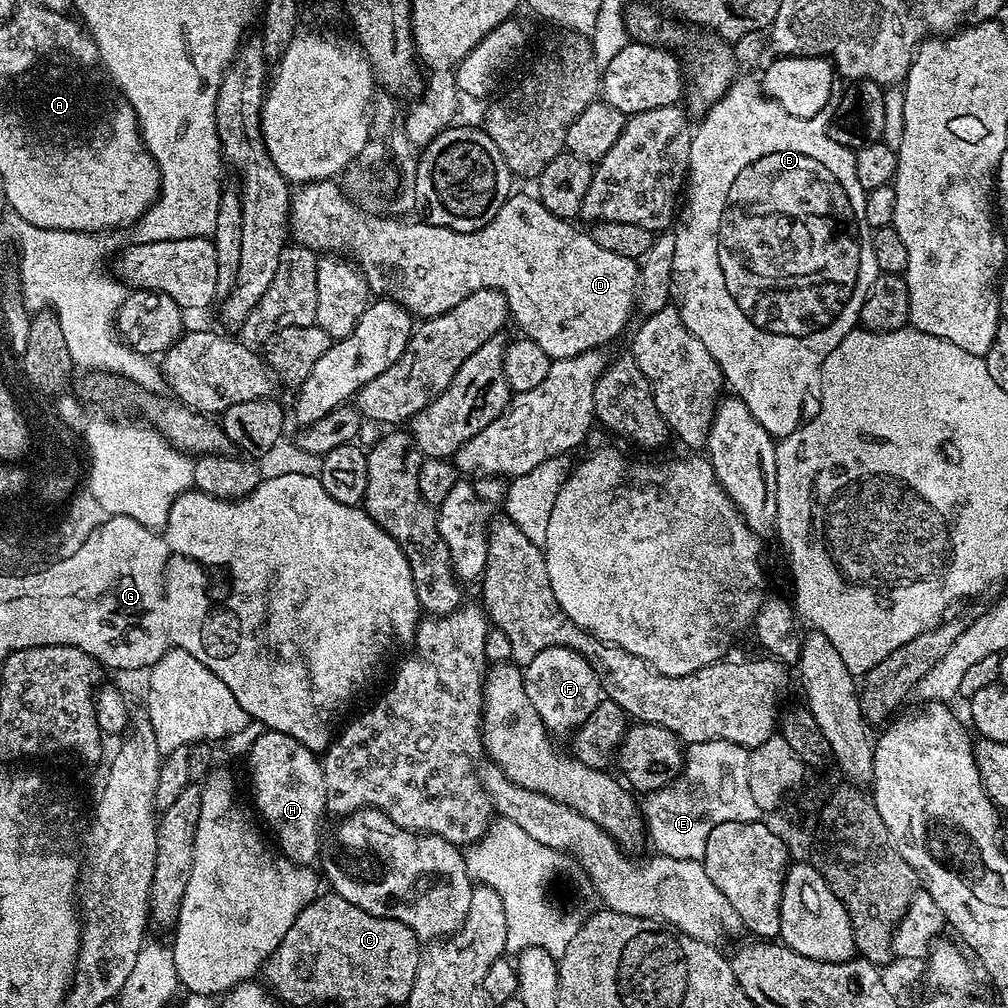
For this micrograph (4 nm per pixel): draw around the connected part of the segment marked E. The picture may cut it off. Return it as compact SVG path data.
M714 739L692 743L684 752L681 773L662 788L647 795L642 815L649 842L659 855L703 861L706 841L715 826L724 822L757 823L762 816L750 791L749 749Z

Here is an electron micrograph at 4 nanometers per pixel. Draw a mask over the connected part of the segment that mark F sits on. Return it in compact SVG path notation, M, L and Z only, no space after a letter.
M547 648L538 654L523 669L524 689L538 710L538 718L549 733L571 733L586 722L600 705L602 693L596 672L589 666L585 656L580 656L572 648Z

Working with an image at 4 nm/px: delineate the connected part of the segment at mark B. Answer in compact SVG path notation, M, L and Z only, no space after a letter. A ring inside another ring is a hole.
M737 79L728 87L727 95L731 96L756 96L749 104L728 104L729 102L720 102L711 110L703 113L699 117L700 125L695 125L692 133L692 141L690 142L690 158L688 166L688 175L686 179L686 196L688 201L683 201L682 207L678 212L678 223L675 225L674 231L676 241L674 242L674 258L672 259L672 300L674 307L679 310L680 317L684 325L691 330L694 338L698 338L698 342L702 342L702 346L706 346L706 350L710 350L710 354L714 358L714 362L720 366L720 372L724 375L724 383L742 402L746 402L746 406L750 410L750 414L754 414L754 418L758 418L758 422L762 422L762 426L774 438L783 438L789 436L794 430L798 430L801 424L805 423L806 418L816 415L820 408L820 371L826 362L826 358L830 354L830 350L834 350L834 346L838 346L838 342L842 342L842 338L846 338L846 334L850 334L861 323L860 311L862 310L863 299L866 298L867 291L871 288L877 275L881 273L879 266L874 262L874 246L872 245L873 229L869 228L866 222L866 202L864 201L865 190L862 182L858 182L858 174L854 174L854 158L855 151L846 146L842 146L838 142L834 142L826 131L823 123L817 122L815 119L803 120L796 116L792 116L786 112L777 100L768 99L767 96L761 94L761 85L754 79L743 80Z

